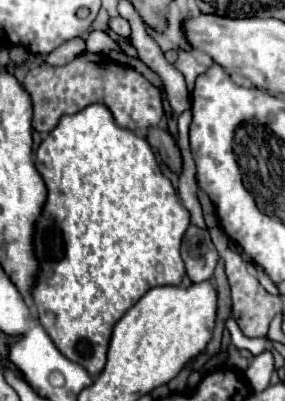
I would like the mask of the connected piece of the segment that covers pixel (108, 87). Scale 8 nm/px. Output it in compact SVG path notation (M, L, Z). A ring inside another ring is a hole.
M88 51L78 55L64 67L48 67L48 65L32 67L24 77L22 85L32 97L34 129L40 135L48 135L58 125L62 115L78 113L92 103L100 103L108 107L114 121L120 127L130 131L158 125L164 115L160 91L150 81L146 81L144 75L140 75L136 69L128 65L114 63L104 55L96 55Z

